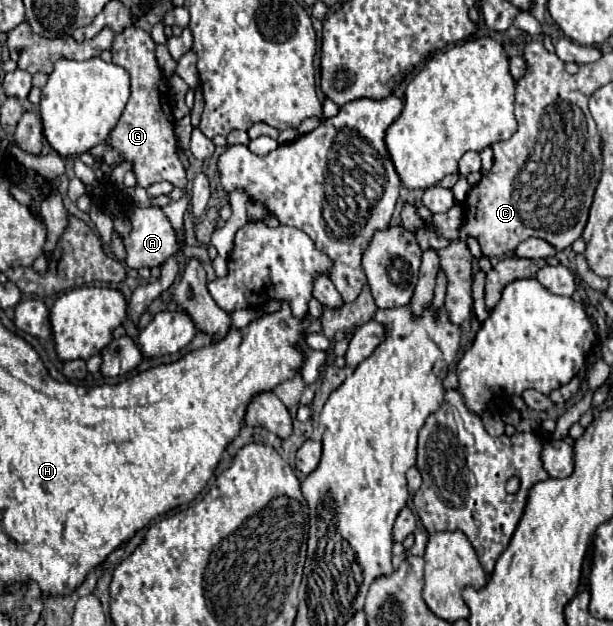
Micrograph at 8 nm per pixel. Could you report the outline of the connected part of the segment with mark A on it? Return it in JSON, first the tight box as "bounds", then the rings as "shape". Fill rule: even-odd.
{"bounds":[123,205,177,269],"shape":[[[123,205],[125,215],[131,219],[133,231],[125,237],[127,265],[133,269],[163,265],[177,253],[175,233],[163,215],[161,207],[133,207]]]}

